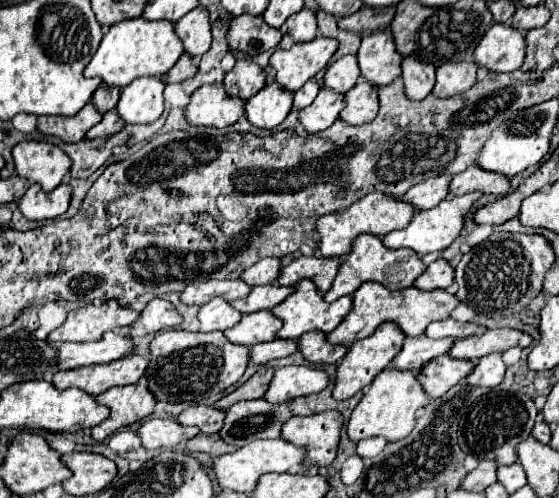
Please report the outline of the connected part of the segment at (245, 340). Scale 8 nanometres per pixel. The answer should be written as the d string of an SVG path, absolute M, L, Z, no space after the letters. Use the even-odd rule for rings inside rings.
M271 311L247 313L247 315L243 315L243 321L239 321L235 327L225 331L225 337L231 343L251 347L251 345L257 345L261 341L275 339L279 325L281 325L281 321Z

